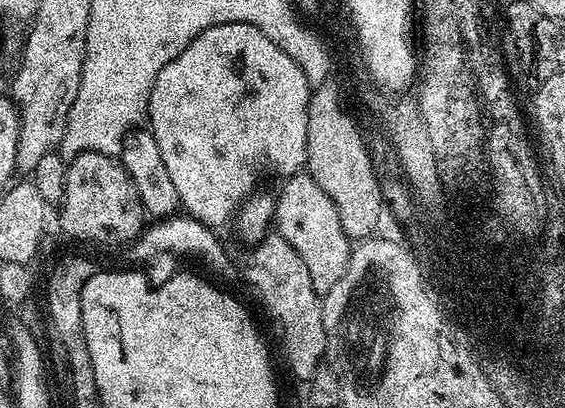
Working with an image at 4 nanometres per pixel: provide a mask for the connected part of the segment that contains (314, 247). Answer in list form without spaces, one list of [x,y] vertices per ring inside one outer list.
[[[309,173],[291,175],[283,183],[286,184],[276,191],[273,226],[277,234],[282,235],[284,241],[288,241],[292,249],[296,249],[296,253],[300,253],[300,261],[304,261],[308,277],[312,277],[312,289],[325,293],[328,289],[332,289],[332,285],[336,285],[336,281],[340,281],[340,277],[344,277],[344,269],[348,269],[350,260],[352,240],[346,236],[340,225],[340,217],[336,213],[336,205],[332,205],[332,197],[328,197],[328,193],[324,193],[324,189],[316,185],[316,181]]]

